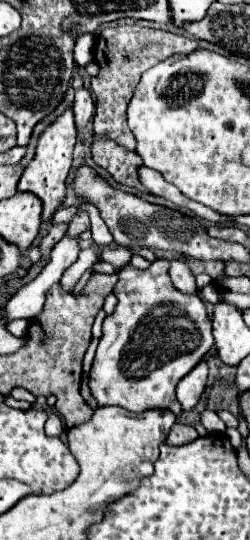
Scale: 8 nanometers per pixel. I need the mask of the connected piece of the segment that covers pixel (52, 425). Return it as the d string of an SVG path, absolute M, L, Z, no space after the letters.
M55 412L49 414L47 424L45 424L45 432L47 432L47 436L61 436L65 432L63 420L59 418L59 414L55 414Z

